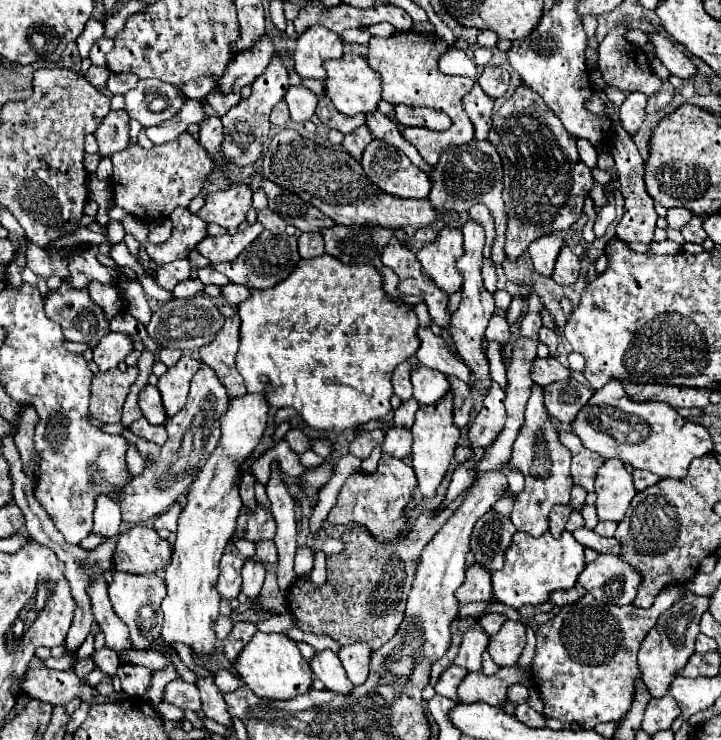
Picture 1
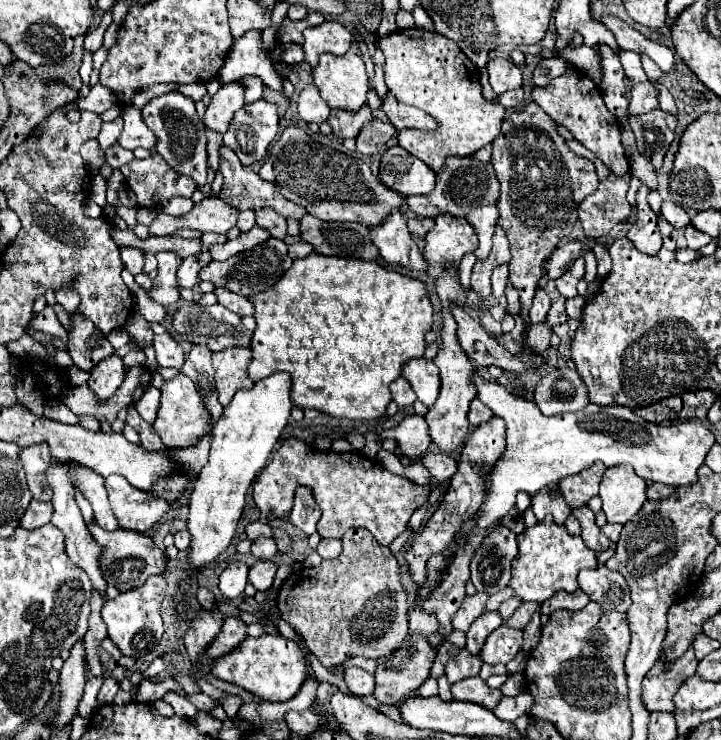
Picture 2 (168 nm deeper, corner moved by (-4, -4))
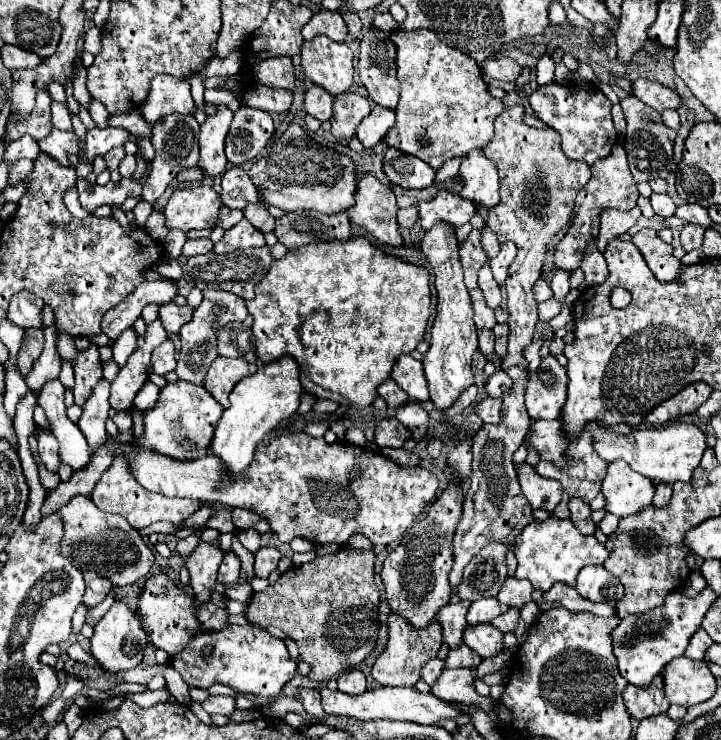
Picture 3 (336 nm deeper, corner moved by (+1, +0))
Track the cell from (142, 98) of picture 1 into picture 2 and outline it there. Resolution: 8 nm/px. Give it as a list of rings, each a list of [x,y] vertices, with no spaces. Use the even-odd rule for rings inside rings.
[[[171,91],[167,95],[151,99],[141,109],[141,117],[143,117],[143,123],[157,135],[157,151],[171,165],[171,169],[175,169],[177,173],[189,175],[197,183],[197,187],[205,187],[207,183],[207,151],[205,151],[207,139],[205,139],[205,125],[199,121],[197,111],[195,111],[195,101],[187,95]]]

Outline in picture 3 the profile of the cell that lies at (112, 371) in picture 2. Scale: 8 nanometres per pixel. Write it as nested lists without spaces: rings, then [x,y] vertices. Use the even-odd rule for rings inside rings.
[[[100,379],[98,385],[94,387],[92,397],[82,407],[82,417],[76,423],[92,449],[98,449],[100,445],[106,443],[104,423],[108,419],[108,409],[110,409],[108,397],[110,397],[110,383]]]

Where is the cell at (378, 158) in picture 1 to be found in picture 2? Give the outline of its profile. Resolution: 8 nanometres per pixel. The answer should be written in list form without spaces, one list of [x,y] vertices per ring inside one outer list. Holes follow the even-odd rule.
[[[389,147],[381,157],[379,181],[389,189],[409,197],[425,195],[435,187],[435,171],[431,171],[423,161],[407,153],[403,147]]]

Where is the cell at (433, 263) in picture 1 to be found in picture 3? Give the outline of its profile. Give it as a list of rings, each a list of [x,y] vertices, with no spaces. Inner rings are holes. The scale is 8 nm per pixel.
[[[442,189],[434,199],[422,201],[422,205],[418,205],[418,213],[424,231],[428,231],[436,221],[446,221],[454,227],[460,227],[472,219],[476,205],[472,201],[466,201],[462,195]]]

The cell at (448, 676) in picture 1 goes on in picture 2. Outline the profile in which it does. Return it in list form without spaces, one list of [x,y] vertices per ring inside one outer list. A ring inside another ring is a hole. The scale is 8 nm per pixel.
[[[461,649],[461,653],[445,665],[445,675],[447,675],[449,683],[453,685],[453,683],[463,681],[467,677],[479,675],[479,669],[481,669],[481,659],[469,655],[465,649]]]

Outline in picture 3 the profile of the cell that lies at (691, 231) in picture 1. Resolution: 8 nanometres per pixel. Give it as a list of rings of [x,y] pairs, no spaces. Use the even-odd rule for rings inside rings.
[[[686,225],[680,233],[680,241],[682,241],[682,247],[686,251],[692,251],[692,249],[700,249],[702,247],[702,235],[704,235],[704,229],[700,225]]]

